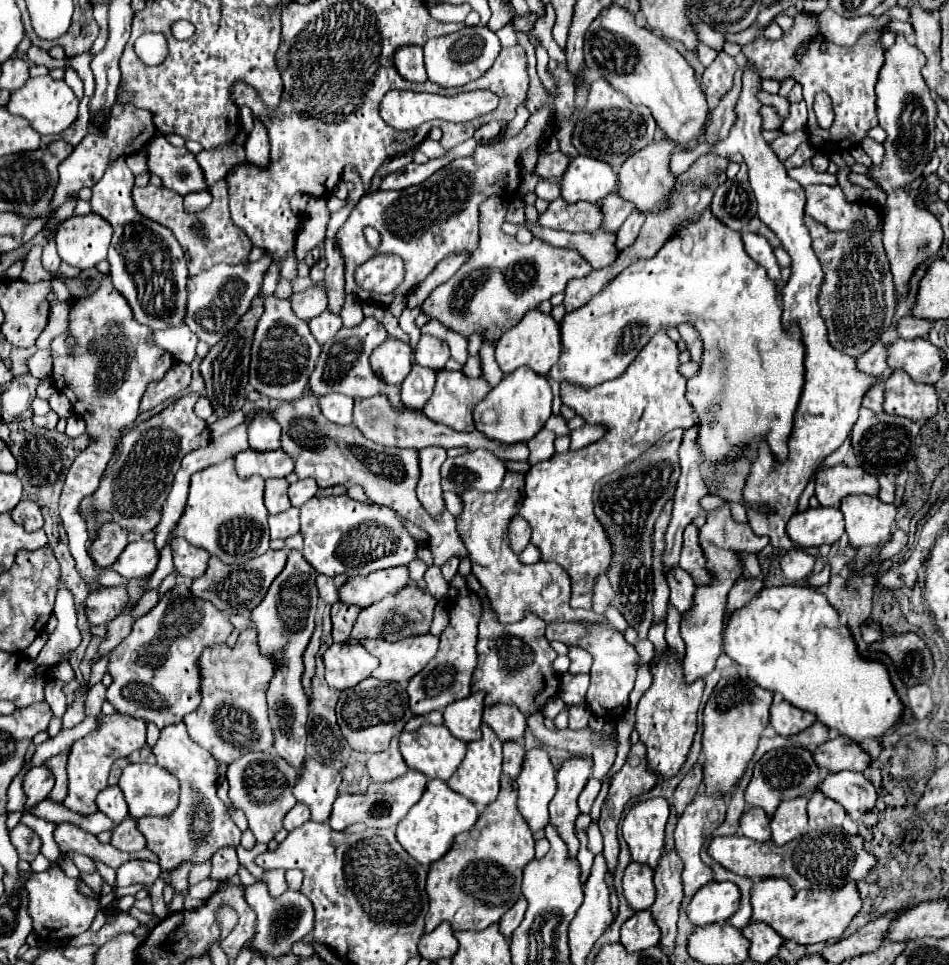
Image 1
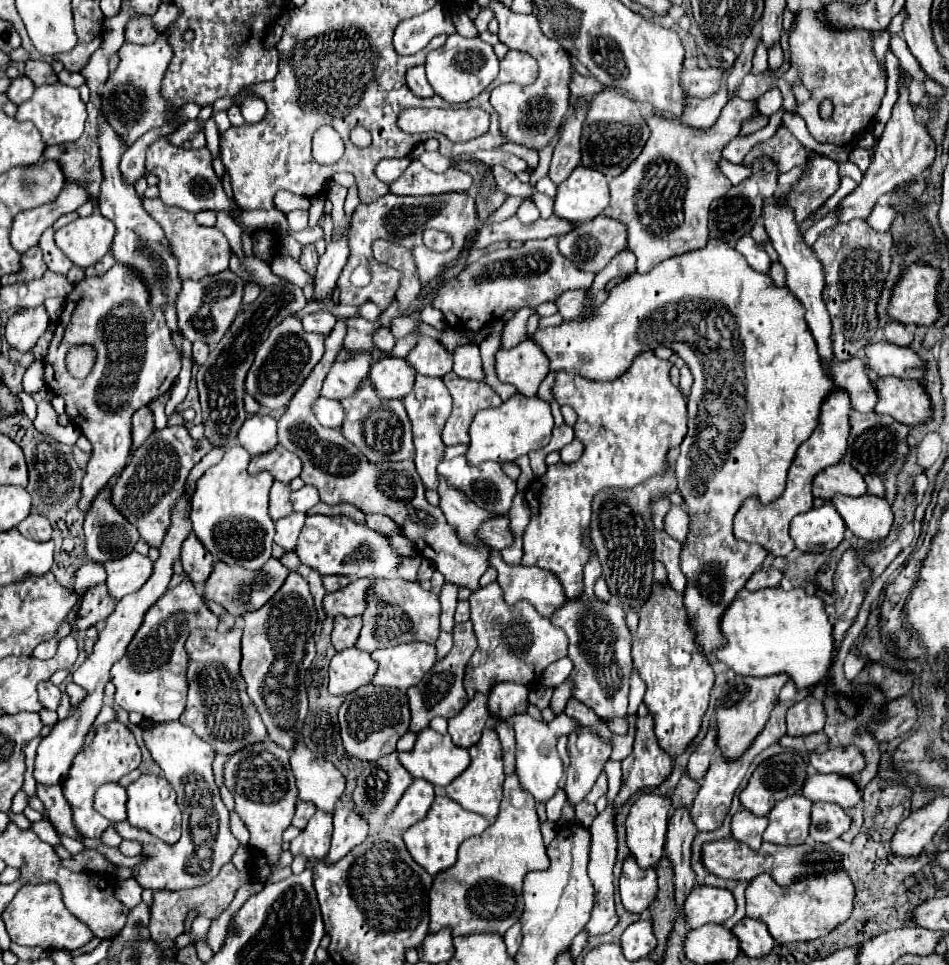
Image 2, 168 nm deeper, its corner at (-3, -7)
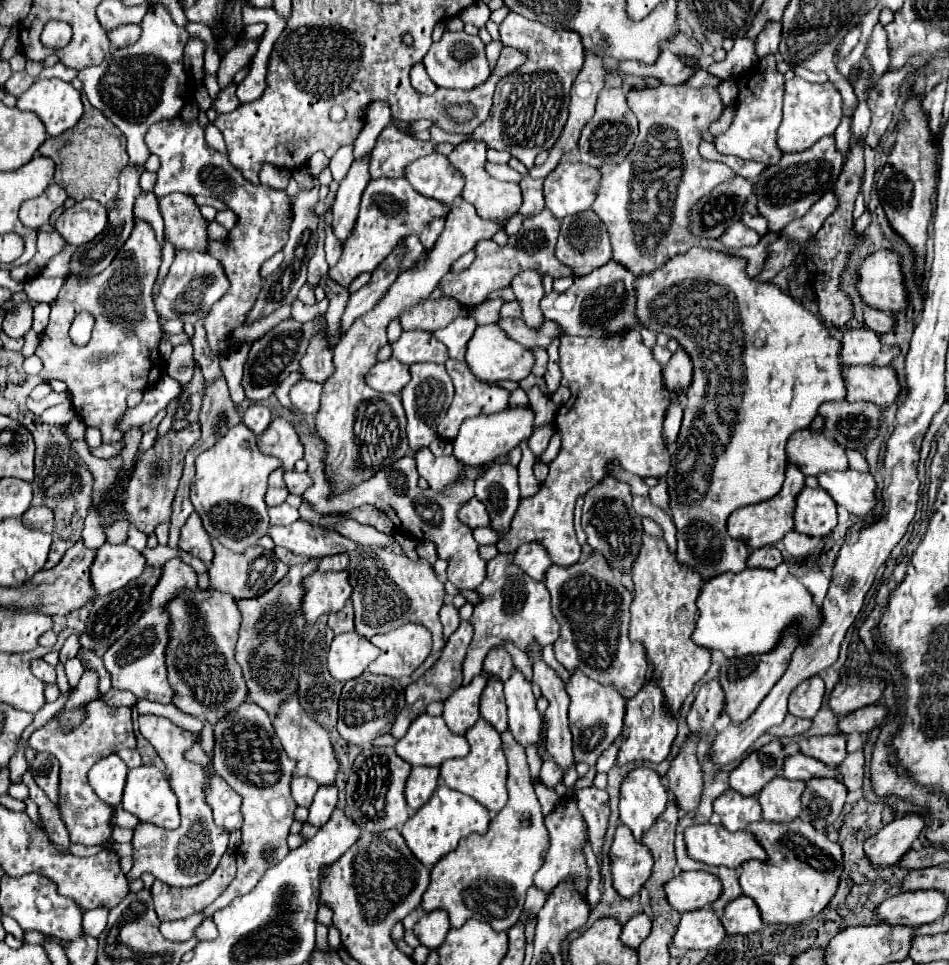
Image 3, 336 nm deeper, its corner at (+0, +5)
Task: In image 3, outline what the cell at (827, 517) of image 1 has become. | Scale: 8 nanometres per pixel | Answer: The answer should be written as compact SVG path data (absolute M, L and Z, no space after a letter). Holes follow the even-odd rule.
M803 488L793 518L797 532L825 538L837 526L837 508L823 488Z

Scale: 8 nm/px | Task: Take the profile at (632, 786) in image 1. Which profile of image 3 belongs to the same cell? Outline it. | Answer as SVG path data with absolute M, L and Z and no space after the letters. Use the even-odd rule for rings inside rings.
M647 682L639 690L637 696L627 700L627 714L625 714L625 726L621 732L617 766L625 766L629 762L641 762L641 760L649 760L649 762L659 764L669 756L671 744L677 736L677 720L675 720L675 716L667 714L663 708L665 708L663 694L653 682Z

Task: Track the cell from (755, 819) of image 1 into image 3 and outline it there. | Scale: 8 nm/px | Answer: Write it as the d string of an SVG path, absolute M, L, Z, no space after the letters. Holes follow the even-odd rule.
M727 790L715 800L715 814L719 814L721 824L735 832L735 830L745 830L749 824L761 820L761 808L757 798L747 798L735 790Z

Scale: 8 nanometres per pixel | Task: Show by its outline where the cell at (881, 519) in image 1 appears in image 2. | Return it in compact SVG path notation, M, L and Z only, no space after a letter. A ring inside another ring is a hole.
M868 492L856 498L834 494L830 502L854 536L864 540L880 540L888 536L892 528L892 510L884 498Z

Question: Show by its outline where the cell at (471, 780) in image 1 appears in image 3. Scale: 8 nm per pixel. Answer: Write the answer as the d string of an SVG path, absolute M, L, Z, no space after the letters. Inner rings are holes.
M479 718L477 724L467 730L465 738L467 738L467 742L471 746L471 752L465 758L447 760L441 766L441 782L445 786L457 790L457 792L463 792L463 794L475 798L487 810L499 812L507 802L507 788L505 788L507 762L505 762L503 748L501 748L501 736L485 718Z

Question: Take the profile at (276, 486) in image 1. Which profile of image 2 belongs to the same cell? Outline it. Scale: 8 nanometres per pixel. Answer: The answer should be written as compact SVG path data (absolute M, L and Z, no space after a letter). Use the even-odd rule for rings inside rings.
M274 482L270 490L270 518L276 522L292 512L290 504L290 486L284 482Z

